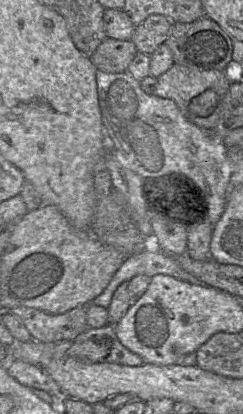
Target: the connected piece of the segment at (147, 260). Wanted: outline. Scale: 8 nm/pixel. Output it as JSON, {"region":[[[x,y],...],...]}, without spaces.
{"region":[[[148,247],[140,253],[126,257],[106,288],[92,303],[107,308],[120,284],[129,282],[138,275],[152,277],[157,274],[169,275],[191,284],[203,284],[195,276],[185,271],[175,257],[165,254],[156,247]]]}

